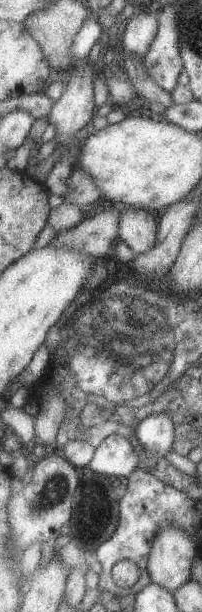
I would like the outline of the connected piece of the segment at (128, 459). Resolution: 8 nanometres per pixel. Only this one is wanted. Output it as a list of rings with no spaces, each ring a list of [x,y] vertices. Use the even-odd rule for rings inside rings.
[[[116,432],[94,448],[93,458],[86,468],[94,473],[126,479],[136,470],[137,463],[138,458],[128,440]]]

